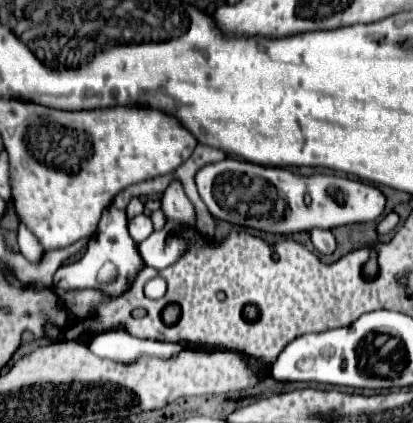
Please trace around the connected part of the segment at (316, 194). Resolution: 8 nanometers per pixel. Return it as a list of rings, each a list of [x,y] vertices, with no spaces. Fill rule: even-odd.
[[[224,159],[202,167],[196,173],[196,187],[216,219],[274,235],[294,235],[300,231],[312,231],[314,227],[334,229],[348,223],[376,221],[386,207],[382,191],[358,179],[334,175],[298,177],[284,169],[262,167],[238,159]],[[306,191],[312,199],[310,205],[304,203]]]

